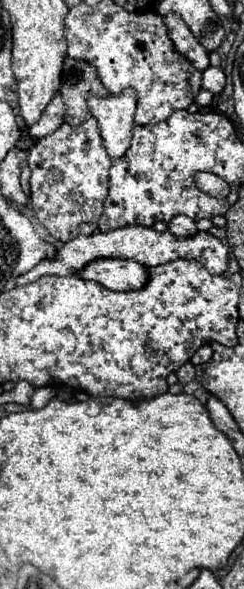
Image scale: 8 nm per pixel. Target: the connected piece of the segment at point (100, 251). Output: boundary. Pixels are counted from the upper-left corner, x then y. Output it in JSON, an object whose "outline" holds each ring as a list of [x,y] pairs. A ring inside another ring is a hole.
{"outline":[[[120,227],[108,233],[92,233],[92,235],[78,235],[76,239],[64,243],[64,247],[56,253],[54,259],[42,259],[32,271],[20,275],[16,279],[16,285],[28,285],[44,275],[74,275],[74,271],[78,273],[82,267],[86,267],[90,261],[94,259],[104,259],[104,257],[120,257],[120,259],[132,259],[138,261],[146,267],[156,267],[156,265],[164,265],[176,259],[196,259],[200,261],[212,275],[222,275],[228,269],[228,247],[216,239],[210,233],[196,233],[190,239],[178,239],[174,235],[170,235],[170,231],[158,233],[150,227]]]}

